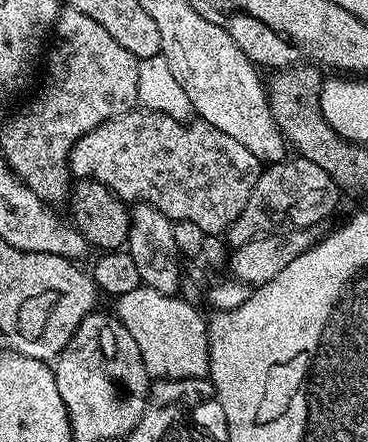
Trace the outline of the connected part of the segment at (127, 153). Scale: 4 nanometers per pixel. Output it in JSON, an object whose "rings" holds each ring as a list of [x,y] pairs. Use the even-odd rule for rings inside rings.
{"rings":[[[132,110],[117,120],[102,124],[89,134],[82,136],[75,144],[69,164],[72,171],[80,172],[80,177],[90,178],[99,184],[123,188],[128,184],[140,192],[142,199],[151,204],[172,222],[193,222],[204,234],[210,232],[226,233],[253,194],[261,171],[258,156],[247,150],[237,138],[233,138],[212,124],[182,124],[182,119],[174,115],[166,116],[160,112]]]}

